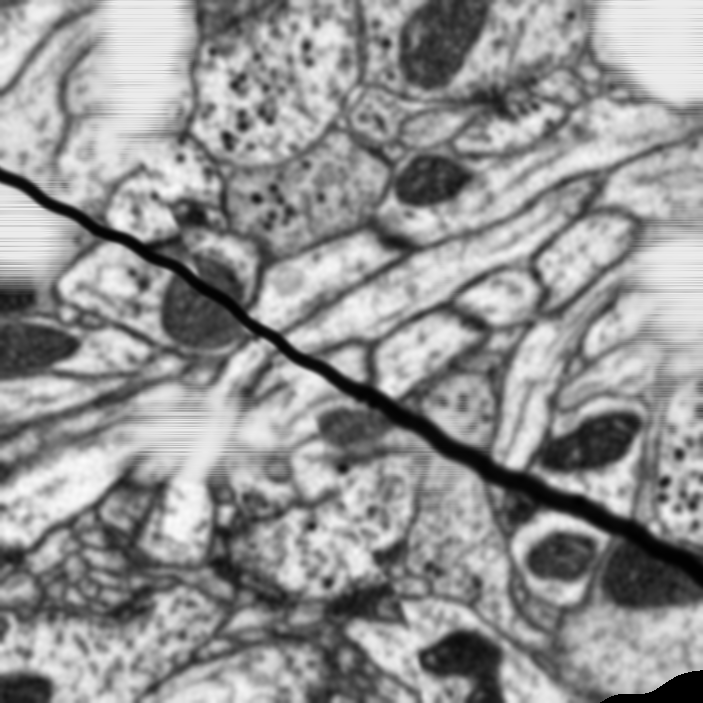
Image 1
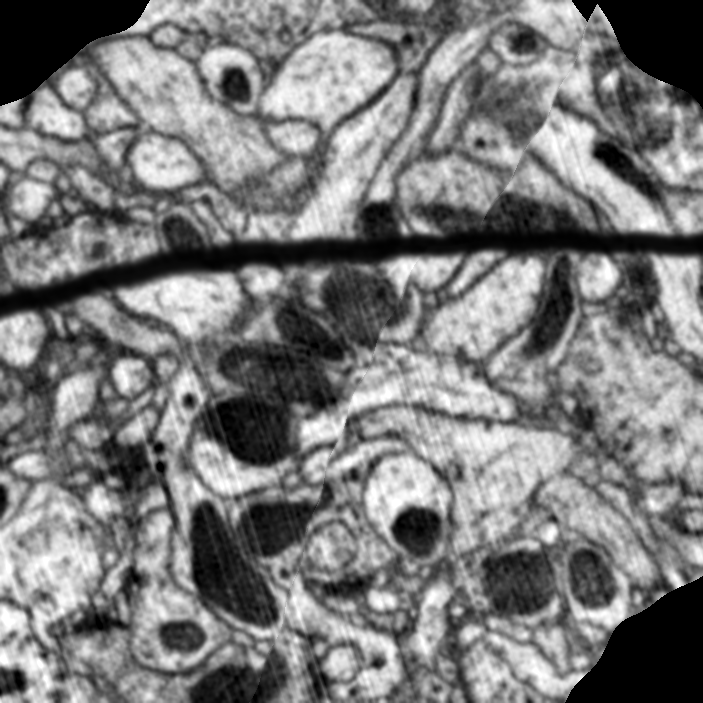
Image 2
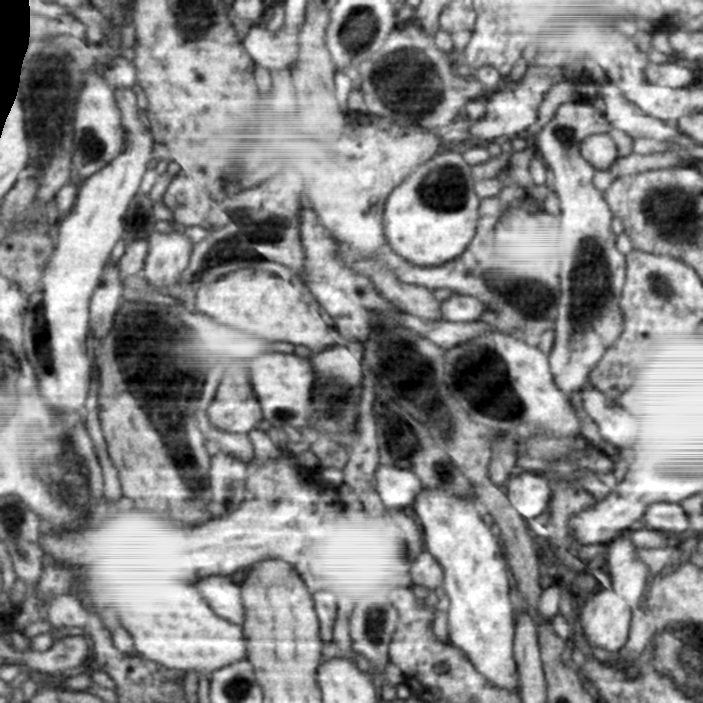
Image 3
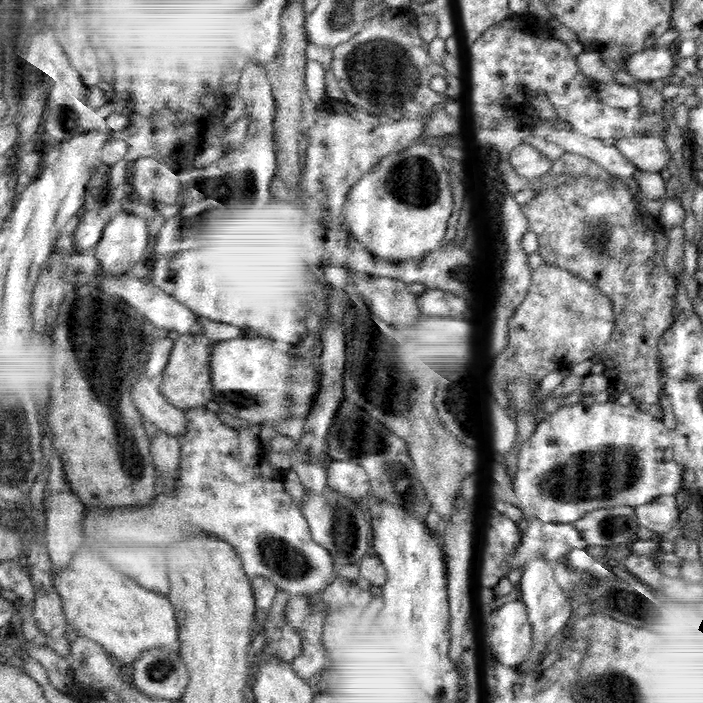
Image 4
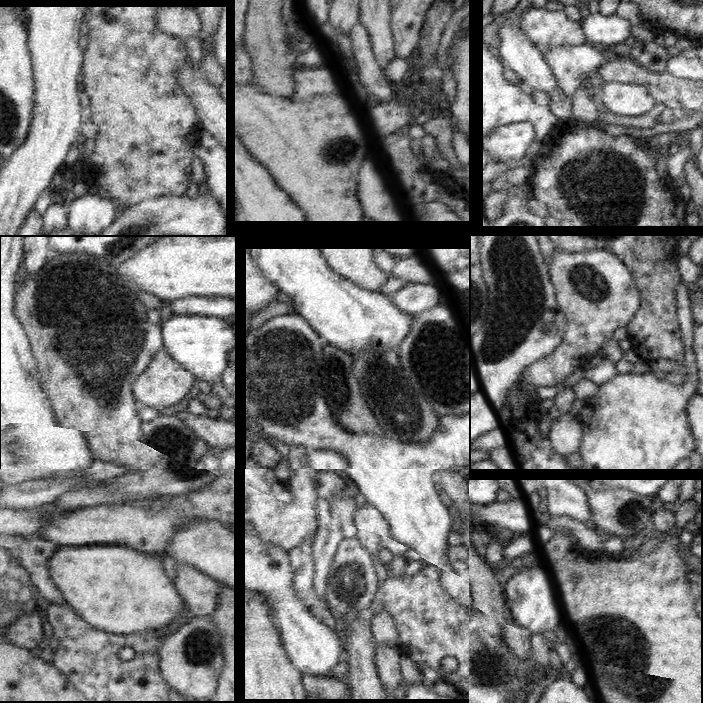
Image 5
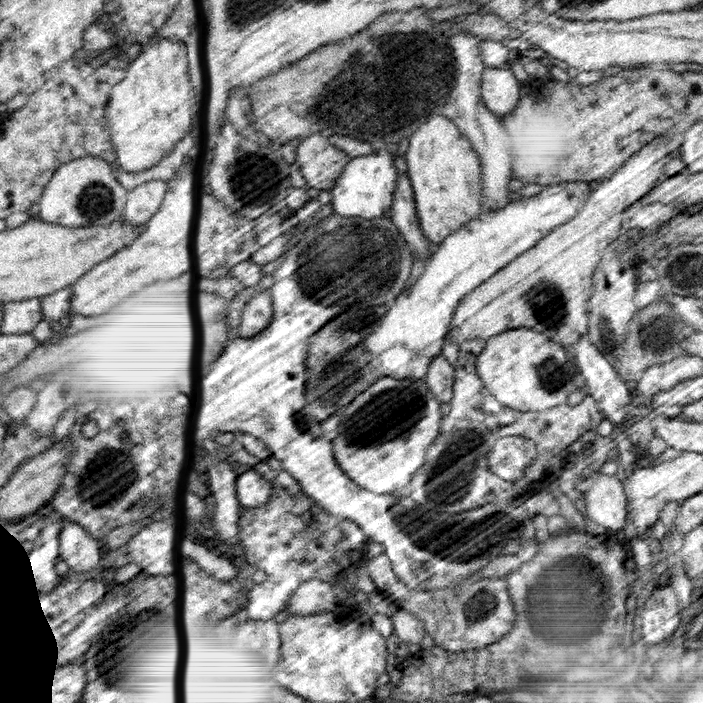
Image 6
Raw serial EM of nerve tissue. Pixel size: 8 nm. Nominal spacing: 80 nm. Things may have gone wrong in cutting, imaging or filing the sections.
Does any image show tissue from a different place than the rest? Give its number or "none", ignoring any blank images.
1

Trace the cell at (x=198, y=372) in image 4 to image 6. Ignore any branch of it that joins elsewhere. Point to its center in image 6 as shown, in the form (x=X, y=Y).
(x=320, y=164)

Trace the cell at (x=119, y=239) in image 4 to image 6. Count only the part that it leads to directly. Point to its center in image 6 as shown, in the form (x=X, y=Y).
(x=499, y=88)

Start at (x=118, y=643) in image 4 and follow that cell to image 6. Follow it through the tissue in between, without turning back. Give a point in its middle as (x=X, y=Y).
(x=155, y=106)

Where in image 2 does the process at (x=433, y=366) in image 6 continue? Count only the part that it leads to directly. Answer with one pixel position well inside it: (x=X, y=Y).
(x=318, y=465)

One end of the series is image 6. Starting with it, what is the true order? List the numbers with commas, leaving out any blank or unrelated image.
6, 5, 2, 3, 4

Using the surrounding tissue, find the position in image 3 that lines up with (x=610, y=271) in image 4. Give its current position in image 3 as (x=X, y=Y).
(x=694, y=249)

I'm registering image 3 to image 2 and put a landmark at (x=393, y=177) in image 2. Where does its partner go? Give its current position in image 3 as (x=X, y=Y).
(x=189, y=509)

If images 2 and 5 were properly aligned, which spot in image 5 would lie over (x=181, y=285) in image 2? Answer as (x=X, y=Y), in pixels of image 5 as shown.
(x=397, y=495)

